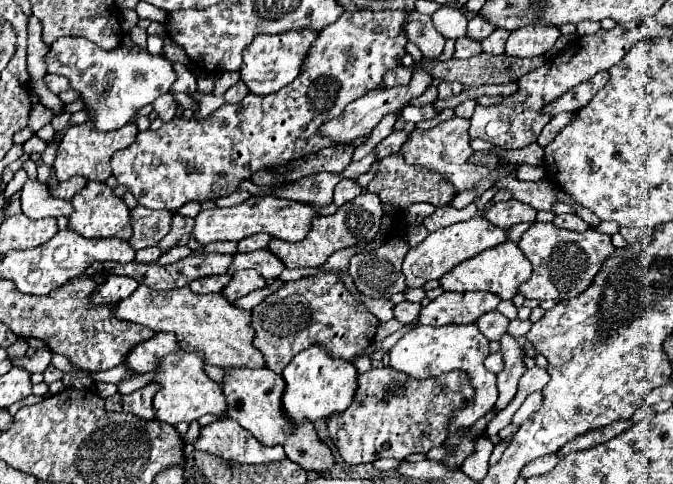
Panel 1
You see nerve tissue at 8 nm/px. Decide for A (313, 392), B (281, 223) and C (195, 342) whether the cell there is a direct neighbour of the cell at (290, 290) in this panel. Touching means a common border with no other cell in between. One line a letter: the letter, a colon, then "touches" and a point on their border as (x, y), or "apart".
A: touches (323, 347)
B: apart
C: touches (253, 340)

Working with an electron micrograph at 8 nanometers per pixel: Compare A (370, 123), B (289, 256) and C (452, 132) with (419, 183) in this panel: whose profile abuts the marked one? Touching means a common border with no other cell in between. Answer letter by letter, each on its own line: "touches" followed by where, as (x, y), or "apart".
A: apart
B: touches (378, 196)
C: touches (429, 169)

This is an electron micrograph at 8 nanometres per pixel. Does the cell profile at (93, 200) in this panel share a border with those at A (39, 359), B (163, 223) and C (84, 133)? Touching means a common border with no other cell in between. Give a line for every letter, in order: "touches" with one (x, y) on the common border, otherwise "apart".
A: apart
B: touches (131, 225)
C: touches (97, 180)

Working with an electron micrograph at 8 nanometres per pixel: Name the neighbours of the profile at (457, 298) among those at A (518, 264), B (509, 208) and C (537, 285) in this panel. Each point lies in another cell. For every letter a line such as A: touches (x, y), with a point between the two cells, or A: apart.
A: touches (475, 290)
B: apart
C: apart

